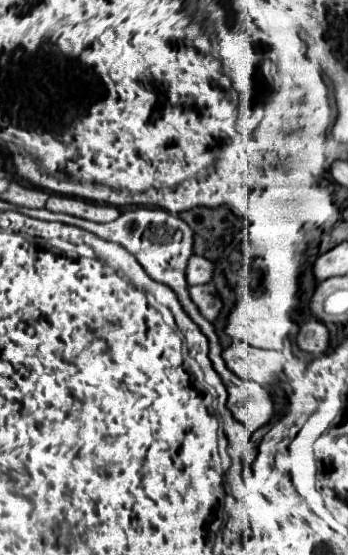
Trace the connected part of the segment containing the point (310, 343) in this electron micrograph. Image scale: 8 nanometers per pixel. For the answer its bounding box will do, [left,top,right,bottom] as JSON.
[296,321,328,355]

